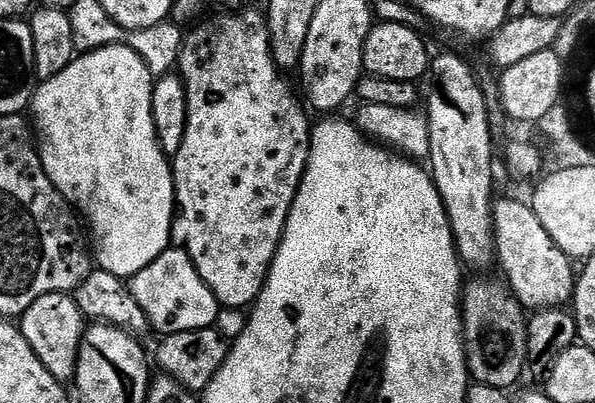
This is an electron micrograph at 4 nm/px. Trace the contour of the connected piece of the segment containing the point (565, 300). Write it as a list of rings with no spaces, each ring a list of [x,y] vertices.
[[[503,200],[494,205],[495,255],[498,267],[507,275],[510,291],[524,309],[563,308],[572,303],[575,295],[576,269],[571,269],[572,257],[565,255],[549,238],[549,230],[541,226],[541,218],[530,203]]]

